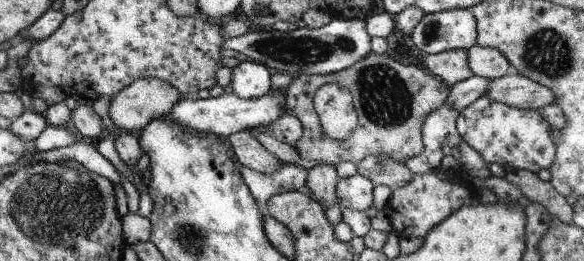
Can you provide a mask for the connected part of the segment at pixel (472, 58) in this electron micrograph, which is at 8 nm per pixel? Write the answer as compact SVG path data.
M473 45L468 50L468 61L474 75L498 79L512 73L510 62L496 48Z

